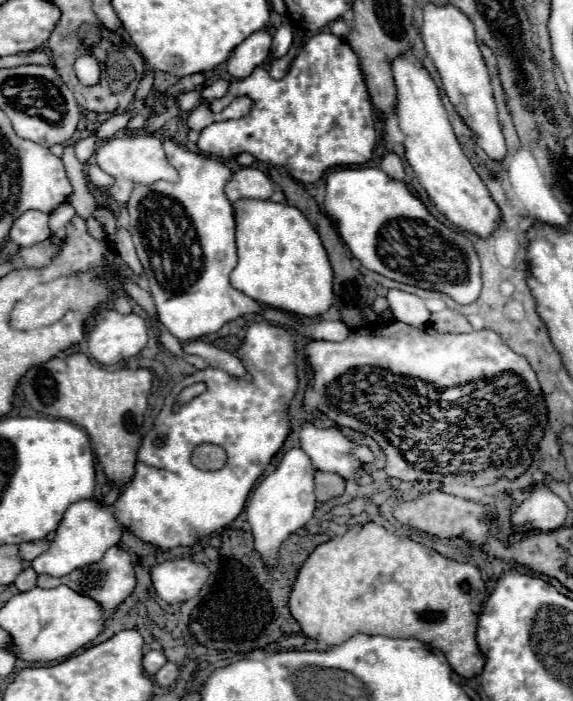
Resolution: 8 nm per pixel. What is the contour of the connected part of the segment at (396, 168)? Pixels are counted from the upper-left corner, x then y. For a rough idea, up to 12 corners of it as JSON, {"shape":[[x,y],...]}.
{"shape":[[385,154],[381,170],[403,180],[405,168],[397,154]]}

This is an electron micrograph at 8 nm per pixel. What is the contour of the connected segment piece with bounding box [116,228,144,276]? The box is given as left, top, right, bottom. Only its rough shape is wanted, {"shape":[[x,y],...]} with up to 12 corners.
{"shape":[[117,231],[116,248],[122,263],[135,275],[144,269],[130,232]]}

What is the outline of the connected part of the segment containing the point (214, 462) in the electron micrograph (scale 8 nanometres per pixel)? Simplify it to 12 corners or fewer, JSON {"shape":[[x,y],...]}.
{"shape":[[215,444],[193,450],[191,462],[201,470],[219,470],[225,452]]}

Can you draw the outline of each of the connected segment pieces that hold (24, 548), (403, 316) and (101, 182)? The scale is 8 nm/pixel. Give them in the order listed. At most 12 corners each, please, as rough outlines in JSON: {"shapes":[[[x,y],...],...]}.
{"shapes":[[[47,540],[23,542],[21,560],[31,562],[49,546]],[[389,290],[395,320],[423,326],[429,320],[425,302],[403,290]],[[95,164],[89,166],[87,176],[95,186],[111,186],[113,176]]]}

